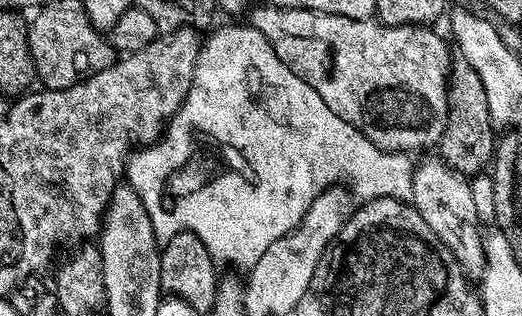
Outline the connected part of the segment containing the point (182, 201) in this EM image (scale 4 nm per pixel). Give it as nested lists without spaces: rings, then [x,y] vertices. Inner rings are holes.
[[[242,23],[242,25],[225,25],[222,29],[215,29],[208,34],[210,37],[204,38],[193,82],[181,105],[181,110],[167,122],[165,132],[158,140],[154,141],[152,145],[138,148],[129,154],[125,167],[124,176],[127,178],[127,183],[139,195],[139,199],[151,219],[151,227],[158,242],[169,241],[180,233],[194,233],[199,235],[203,247],[207,247],[214,262],[226,261],[227,264],[234,265],[237,269],[248,271],[253,268],[255,263],[259,263],[259,255],[263,255],[263,251],[267,251],[267,247],[271,247],[271,243],[275,243],[275,239],[279,239],[297,228],[297,224],[301,222],[313,200],[323,190],[336,186],[338,182],[344,183],[350,194],[362,202],[374,201],[376,197],[394,197],[400,201],[412,202],[415,161],[410,154],[388,153],[385,149],[375,147],[375,143],[371,143],[371,139],[367,139],[360,129],[339,119],[339,115],[335,115],[335,111],[331,111],[331,107],[327,107],[327,103],[323,103],[323,99],[319,99],[319,95],[310,85],[303,83],[303,79],[299,79],[299,75],[295,75],[281,62],[279,55],[275,55],[271,43],[267,43],[267,39],[252,25]]]

